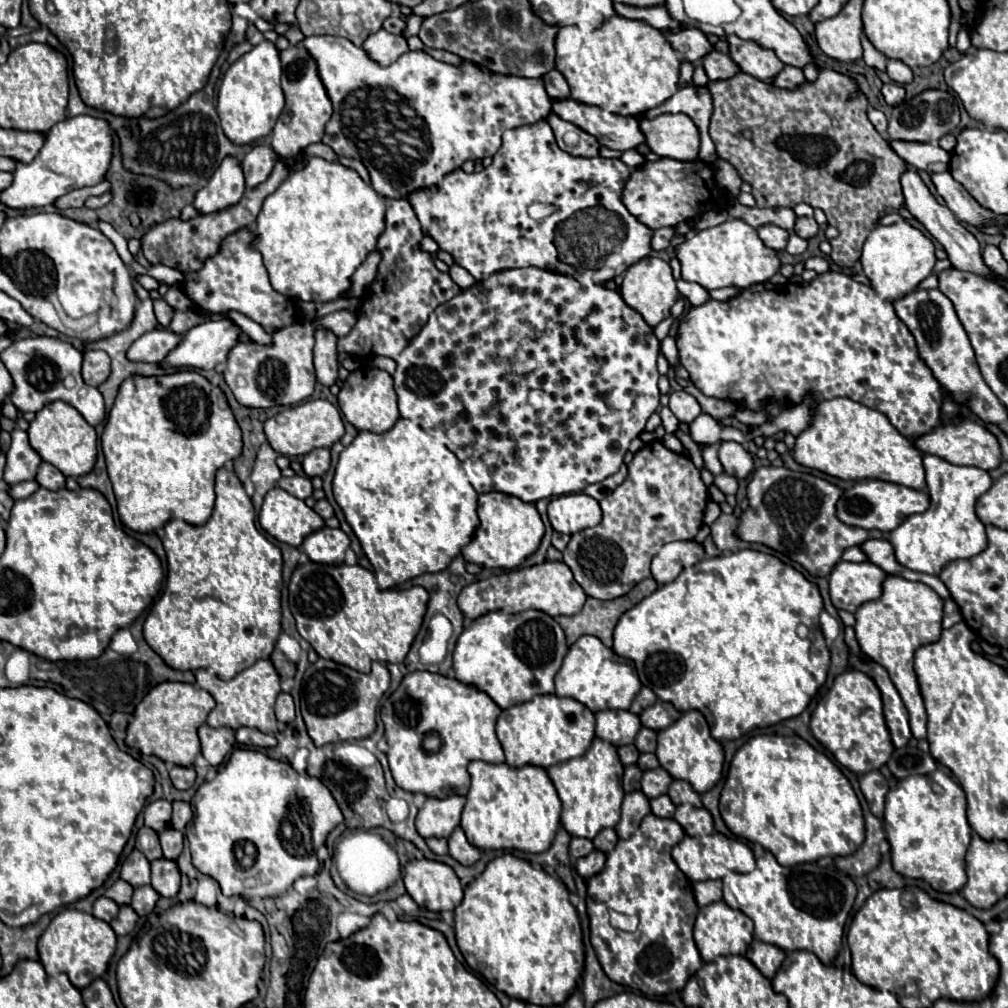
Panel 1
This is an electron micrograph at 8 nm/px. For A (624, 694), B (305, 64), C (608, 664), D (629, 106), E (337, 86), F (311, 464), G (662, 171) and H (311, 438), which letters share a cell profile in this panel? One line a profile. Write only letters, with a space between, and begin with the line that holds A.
A C
B
D
E
F
G
H

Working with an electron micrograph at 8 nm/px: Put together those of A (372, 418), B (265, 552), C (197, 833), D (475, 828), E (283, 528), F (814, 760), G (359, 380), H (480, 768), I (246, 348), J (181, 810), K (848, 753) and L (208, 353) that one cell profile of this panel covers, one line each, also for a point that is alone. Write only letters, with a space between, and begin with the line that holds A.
A G
B
C
D H
E
F
I
J
K
L

